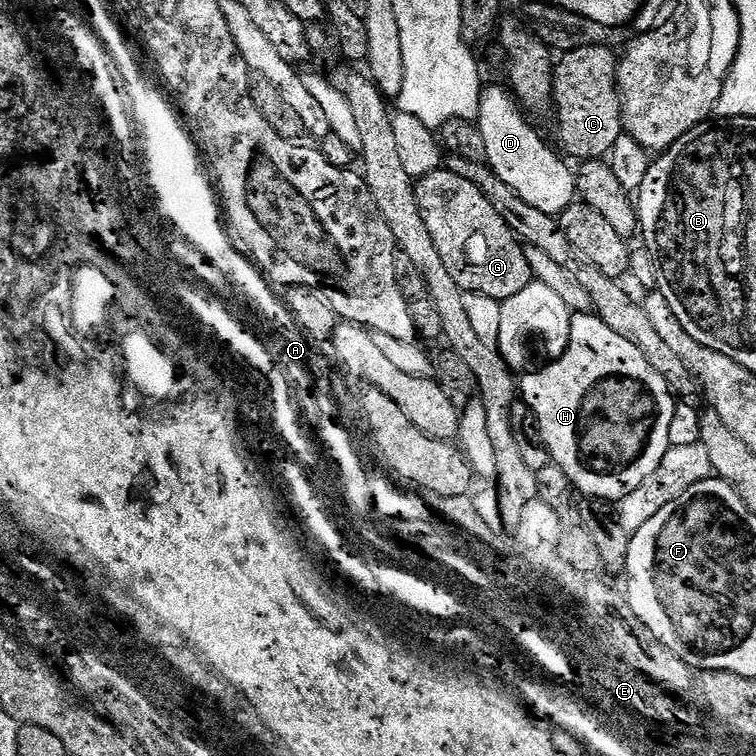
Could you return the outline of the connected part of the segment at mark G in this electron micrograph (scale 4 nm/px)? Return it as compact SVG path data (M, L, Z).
M437 170L419 177L414 191L426 230L430 230L430 238L434 238L438 254L442 254L442 263L465 293L477 292L503 302L533 283L525 245L474 182L466 182L466 178L458 178L458 174L447 170Z

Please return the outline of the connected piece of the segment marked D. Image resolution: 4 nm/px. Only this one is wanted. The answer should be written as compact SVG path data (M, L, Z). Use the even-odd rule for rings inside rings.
M487 85L481 91L476 125L485 139L488 166L530 206L559 216L575 203L578 194L575 173L547 146L531 124L507 87Z

